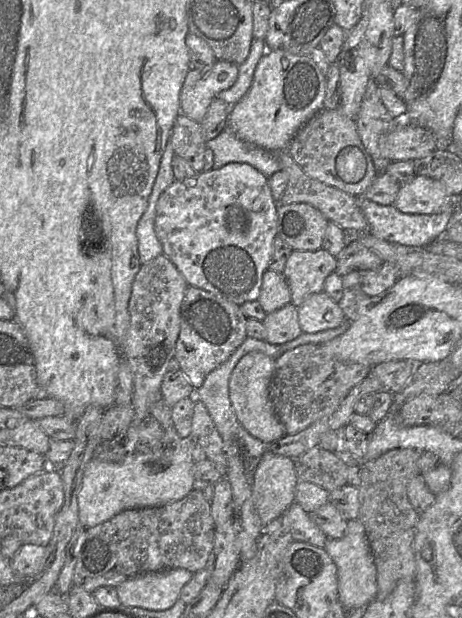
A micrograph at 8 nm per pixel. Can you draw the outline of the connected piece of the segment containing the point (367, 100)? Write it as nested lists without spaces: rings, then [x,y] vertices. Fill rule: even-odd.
[[[374,78],[371,79],[367,84],[355,124],[358,135],[371,156],[377,173],[383,173],[390,161],[381,155],[379,140],[398,122],[383,105],[378,89],[377,81]]]

